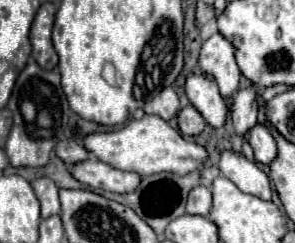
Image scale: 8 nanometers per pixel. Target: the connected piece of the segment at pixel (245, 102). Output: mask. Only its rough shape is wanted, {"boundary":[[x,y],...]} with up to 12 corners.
{"boundary":[[255,87],[237,91],[231,105],[235,133],[257,123]]}

